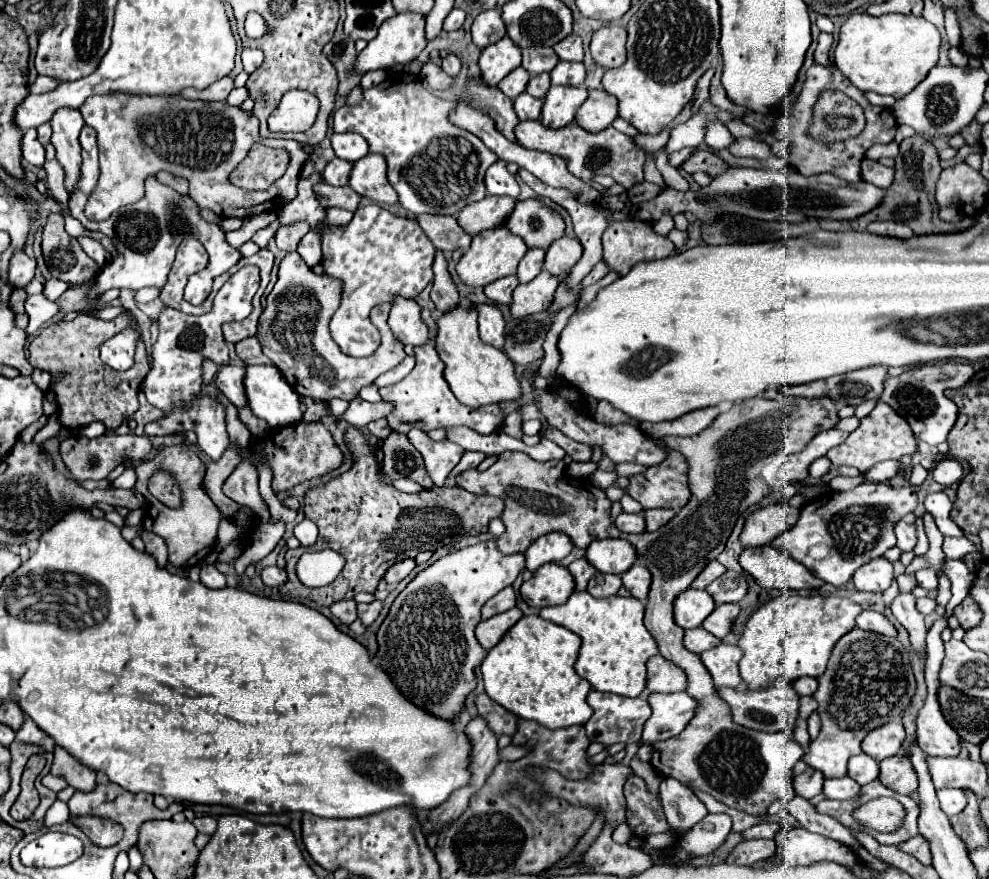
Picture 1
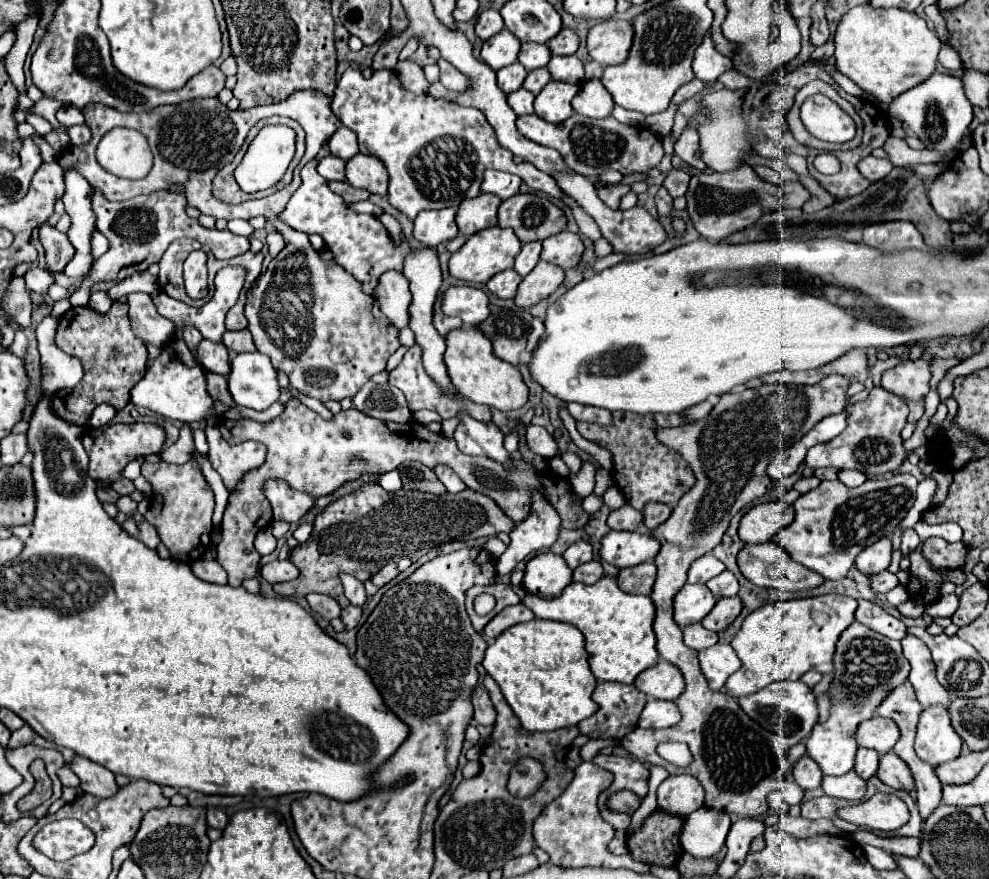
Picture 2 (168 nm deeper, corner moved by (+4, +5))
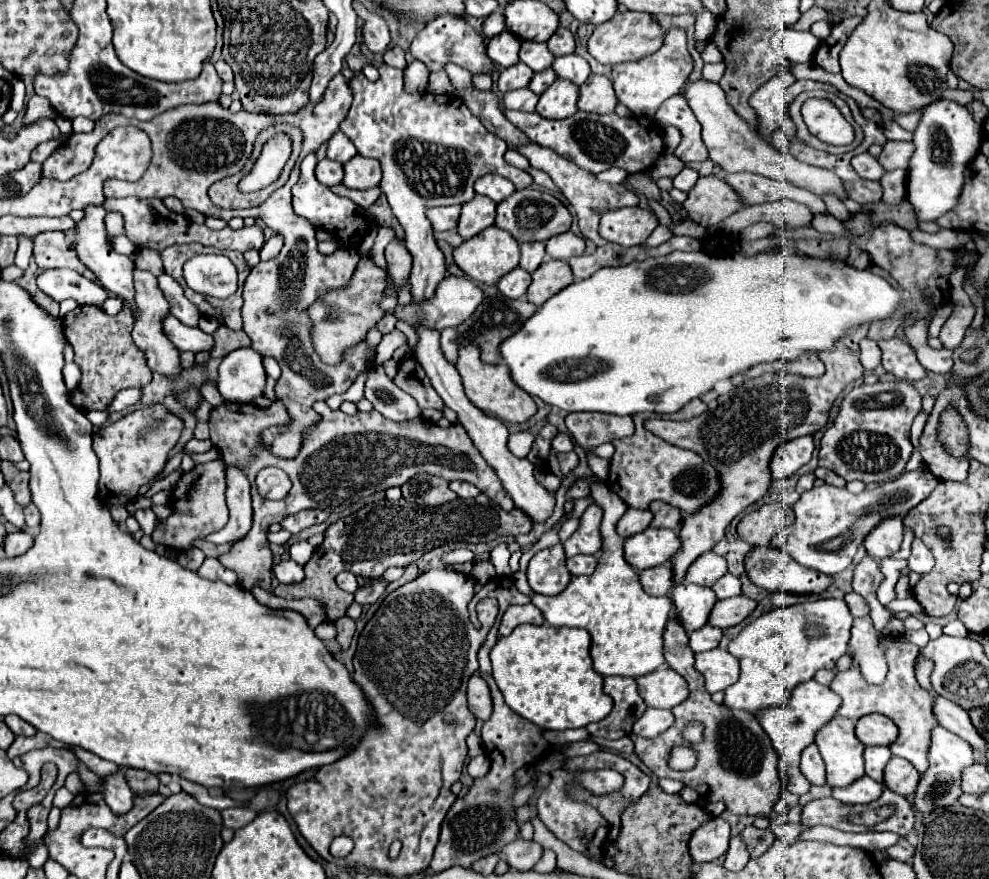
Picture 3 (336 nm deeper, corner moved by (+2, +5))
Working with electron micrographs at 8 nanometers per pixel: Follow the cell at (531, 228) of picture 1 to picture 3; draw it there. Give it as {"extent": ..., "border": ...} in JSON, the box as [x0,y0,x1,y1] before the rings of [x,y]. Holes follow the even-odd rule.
{"extent":[496,189,570,243],"border":[[[522,189],[510,195],[510,199],[504,199],[498,203],[496,209],[496,225],[504,231],[508,231],[518,243],[524,241],[548,241],[550,237],[558,233],[566,233],[570,229],[570,213],[568,209],[550,193],[542,193],[536,189]]]}

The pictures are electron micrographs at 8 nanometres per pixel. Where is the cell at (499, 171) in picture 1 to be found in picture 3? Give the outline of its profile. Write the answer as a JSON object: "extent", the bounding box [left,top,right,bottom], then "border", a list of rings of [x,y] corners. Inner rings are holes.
{"extent":[474,173,516,203],"border":[[[488,173],[482,179],[478,179],[478,183],[474,183],[474,191],[478,195],[490,197],[494,203],[500,203],[506,197],[510,197],[516,191],[516,187],[506,177],[500,177],[498,173]]]}

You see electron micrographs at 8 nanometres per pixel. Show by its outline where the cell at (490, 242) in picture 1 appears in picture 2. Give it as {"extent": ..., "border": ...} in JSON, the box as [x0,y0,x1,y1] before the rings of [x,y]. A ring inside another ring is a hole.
{"extent":[450,227,522,283],"border":[[[488,227],[468,237],[468,241],[450,257],[450,275],[468,283],[486,283],[490,277],[494,277],[500,271],[512,269],[516,255],[520,253],[522,243],[514,235],[512,229],[502,227]]]}

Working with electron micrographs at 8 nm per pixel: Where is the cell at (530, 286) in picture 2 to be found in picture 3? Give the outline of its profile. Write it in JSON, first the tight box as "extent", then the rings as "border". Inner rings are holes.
{"extent":[526,259,574,307],"border":[[[550,259],[532,273],[532,285],[526,291],[526,299],[536,307],[540,307],[544,301],[548,301],[552,295],[556,295],[572,281],[574,277],[572,277],[570,265],[566,261]]]}

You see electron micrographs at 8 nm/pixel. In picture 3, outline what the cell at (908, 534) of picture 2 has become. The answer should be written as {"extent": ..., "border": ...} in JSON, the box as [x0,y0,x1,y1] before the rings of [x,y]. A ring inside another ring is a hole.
{"extent":[908,539,934,575],"border":[[[914,539],[914,543],[912,543],[912,555],[908,559],[908,567],[920,575],[930,573],[934,567],[932,551],[920,539]]]}

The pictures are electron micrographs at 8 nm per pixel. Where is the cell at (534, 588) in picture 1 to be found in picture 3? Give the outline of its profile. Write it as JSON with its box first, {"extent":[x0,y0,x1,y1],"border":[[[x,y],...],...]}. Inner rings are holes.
{"extent":[526,543,572,595],"border":[[[562,543],[538,551],[530,559],[526,577],[534,593],[558,595],[572,579],[570,571],[566,569],[566,553]]]}

